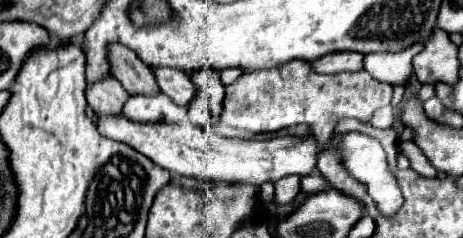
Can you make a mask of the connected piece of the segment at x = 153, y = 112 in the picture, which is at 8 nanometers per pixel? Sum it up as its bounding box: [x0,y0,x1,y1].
[122,92,186,122]

